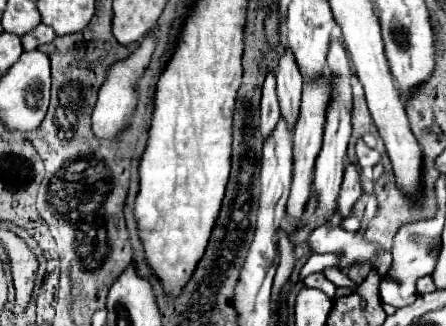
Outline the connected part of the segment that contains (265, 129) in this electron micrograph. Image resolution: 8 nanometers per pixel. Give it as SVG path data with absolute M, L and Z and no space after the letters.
M267 74L265 78L265 84L263 84L263 98L261 98L261 136L263 140L267 140L277 122L279 122L279 104L277 104L277 94L275 94L275 76L273 74Z

